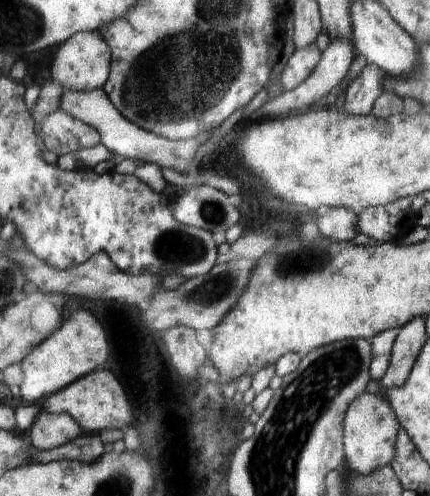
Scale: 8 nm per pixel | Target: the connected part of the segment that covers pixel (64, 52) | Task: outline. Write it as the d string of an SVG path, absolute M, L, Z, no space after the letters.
M82 31L66 39L53 57L52 79L63 90L91 91L103 88L110 74L109 45L97 31Z

